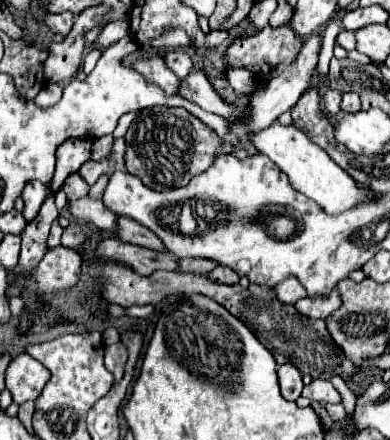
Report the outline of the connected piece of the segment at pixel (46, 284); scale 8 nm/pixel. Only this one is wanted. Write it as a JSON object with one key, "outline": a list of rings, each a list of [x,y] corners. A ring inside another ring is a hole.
{"outline":[[[50,249],[32,275],[38,281],[38,293],[56,293],[62,289],[70,289],[78,283],[82,273],[82,257],[76,249]]]}

